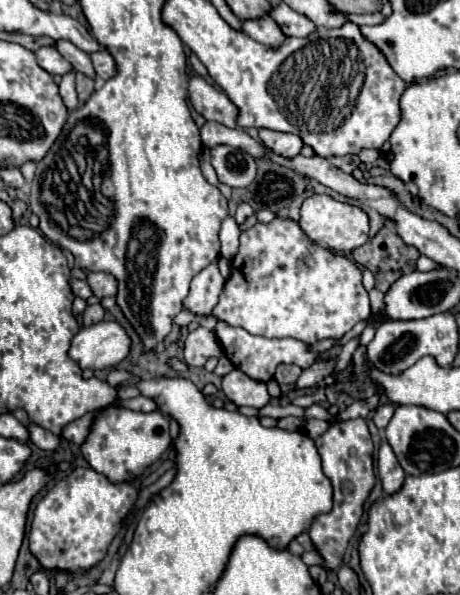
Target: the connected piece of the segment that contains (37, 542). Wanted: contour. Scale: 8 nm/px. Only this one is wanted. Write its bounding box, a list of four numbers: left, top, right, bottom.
[30,467,138,569]

